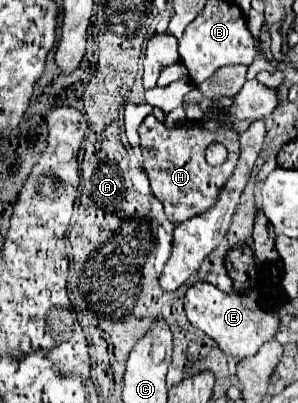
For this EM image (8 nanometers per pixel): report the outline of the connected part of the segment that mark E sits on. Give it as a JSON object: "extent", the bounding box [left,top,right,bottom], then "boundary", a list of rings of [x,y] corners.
{"extent":[184,283,280,359],"boundary":[[[194,283],[186,291],[184,311],[188,321],[196,329],[204,331],[210,339],[214,339],[226,355],[234,355],[238,359],[256,355],[262,343],[274,339],[280,323],[278,315],[260,303],[260,295],[256,289],[248,293],[224,293],[210,283]]]}

